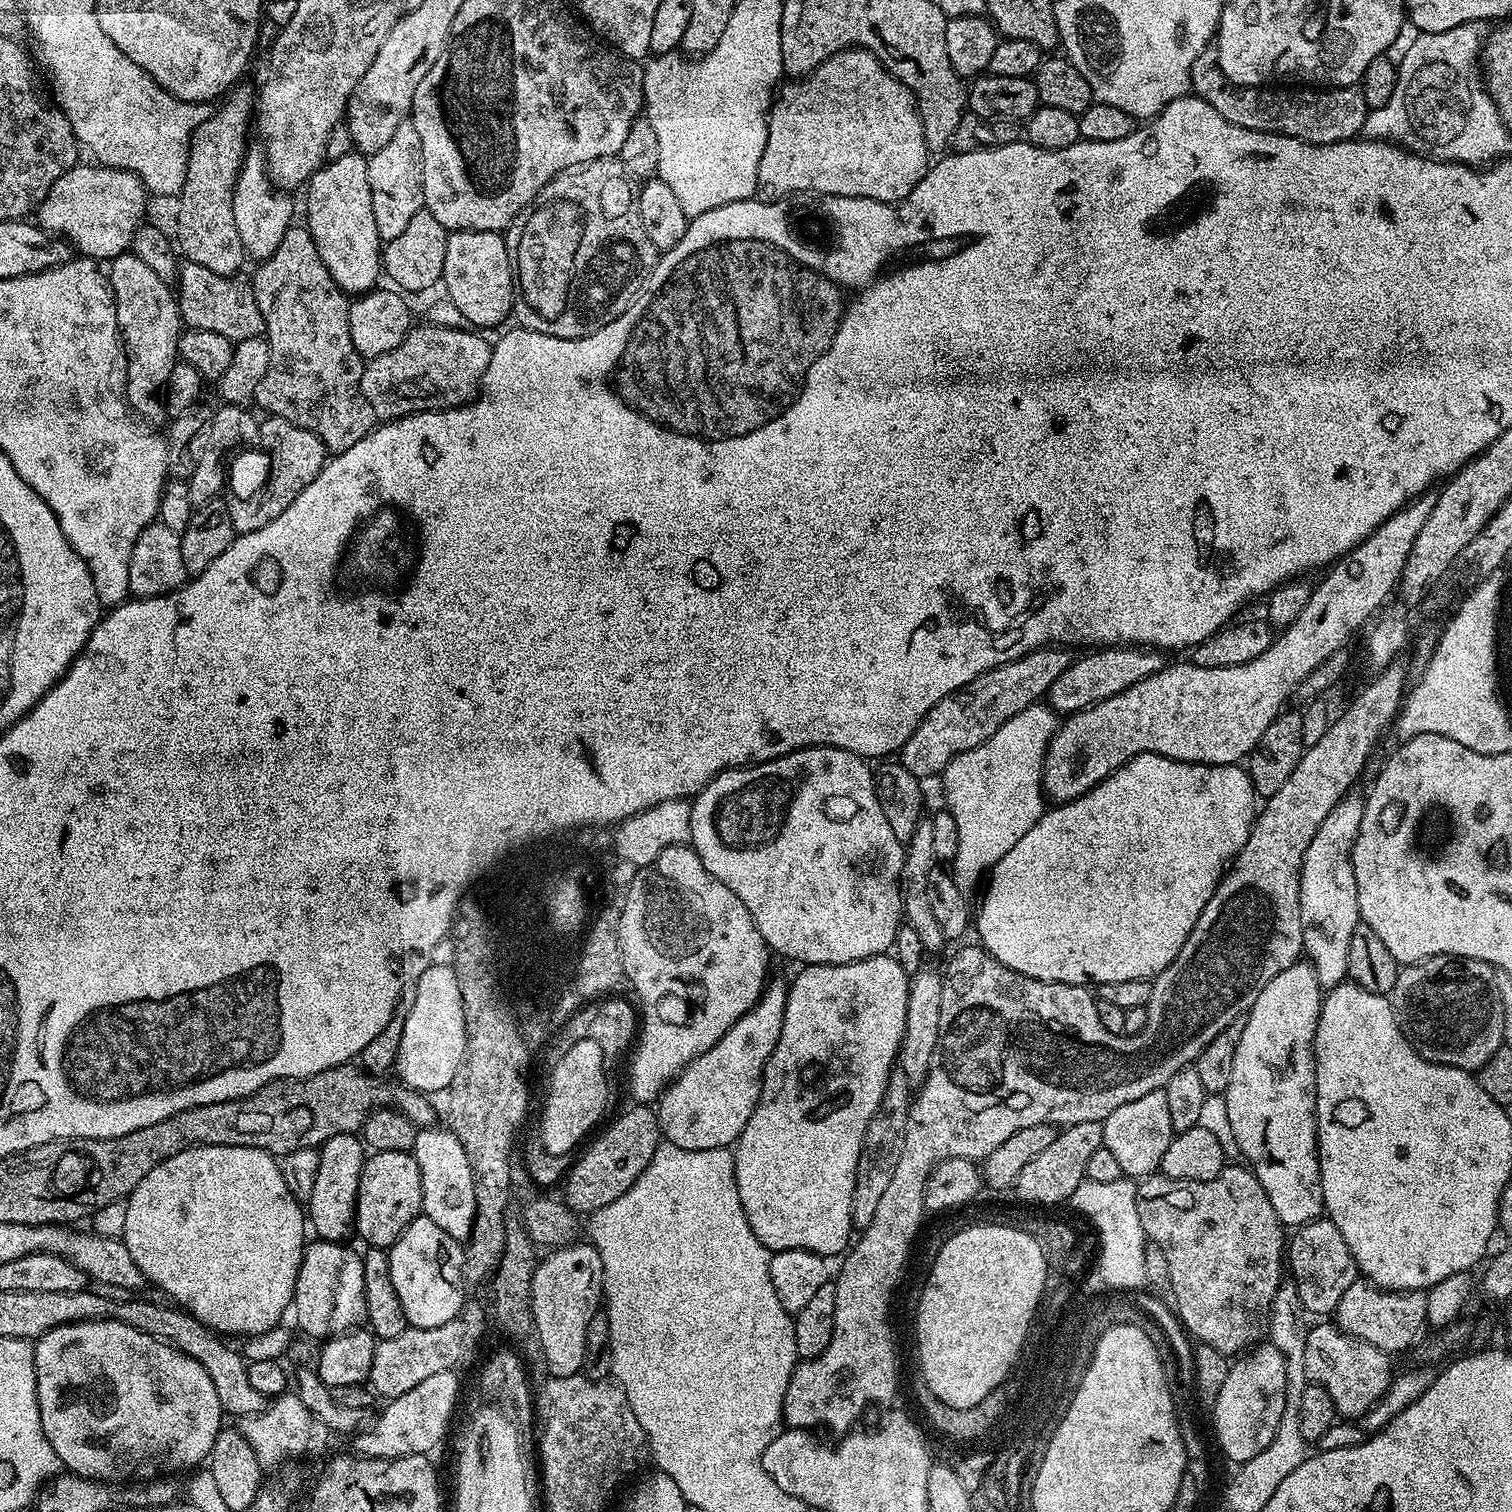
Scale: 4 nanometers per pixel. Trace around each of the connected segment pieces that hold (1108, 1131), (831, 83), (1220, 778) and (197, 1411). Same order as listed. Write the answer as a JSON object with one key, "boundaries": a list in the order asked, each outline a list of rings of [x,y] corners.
{"boundaries":[[[[1163,1088],[1150,1094],[1142,1094],[1142,1098],[1126,1102],[1126,1106],[1118,1106],[1118,1110],[1114,1110],[1114,1114],[1110,1114],[1102,1123],[1102,1147],[1110,1150],[1110,1154],[1114,1154],[1118,1166],[1122,1166],[1125,1177],[1147,1178],[1159,1169],[1162,1154],[1166,1154],[1166,1146],[1170,1146],[1174,1135],[1170,1126],[1170,1109],[1166,1107],[1166,1094]]],[[[848,48],[844,52],[834,54],[826,62],[822,62],[822,66],[815,68],[809,76],[793,79],[788,82],[788,85],[786,84],[779,89],[767,115],[766,150],[762,150],[762,158],[758,162],[756,190],[765,201],[783,200],[797,194],[815,194],[818,196],[870,198],[883,204],[898,204],[901,200],[906,199],[910,190],[914,190],[914,186],[918,186],[918,182],[922,182],[922,178],[928,173],[930,167],[930,153],[926,146],[920,113],[916,110],[916,99],[905,84],[898,82],[898,78],[894,78],[884,69],[882,62],[878,62],[878,58],[874,58],[874,54],[870,54],[865,48]]],[[[1143,752],[1141,756],[1129,760],[1123,768],[1111,772],[1098,787],[1091,788],[1084,796],[1049,807],[1038,818],[1038,822],[1034,822],[1034,826],[1022,834],[1022,839],[1011,850],[1006,850],[1006,854],[1002,854],[1002,858],[986,877],[988,889],[980,900],[980,909],[974,912],[974,932],[980,935],[979,947],[1002,962],[1002,966],[1042,982],[1088,986],[1106,982],[1152,980],[1162,970],[1166,970],[1174,958],[1178,958],[1182,942],[1190,938],[1190,930],[1194,930],[1198,914],[1202,914],[1206,902],[1210,902],[1214,890],[1220,884],[1226,865],[1235,860],[1242,850],[1257,815],[1256,787],[1240,764],[1187,764],[1153,752]]],[[[79,1320],[77,1324],[60,1324],[56,1328],[39,1337],[35,1341],[34,1374],[36,1375],[36,1397],[38,1398],[38,1414],[42,1418],[42,1430],[54,1446],[54,1454],[58,1454],[61,1465],[73,1476],[85,1476],[87,1480],[103,1480],[105,1482],[147,1482],[155,1480],[161,1474],[176,1474],[183,1468],[195,1469],[209,1459],[212,1447],[222,1427],[222,1413],[218,1394],[214,1390],[214,1382],[210,1382],[210,1374],[196,1360],[192,1360],[185,1352],[179,1352],[164,1340],[146,1334],[134,1326],[126,1326],[117,1320]]]]}

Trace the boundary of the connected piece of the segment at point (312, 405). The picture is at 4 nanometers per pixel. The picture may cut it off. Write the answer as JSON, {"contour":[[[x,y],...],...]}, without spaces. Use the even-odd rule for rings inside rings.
{"contour":[[[304,226],[289,228],[288,233],[282,238],[278,250],[274,250],[274,254],[270,254],[268,260],[257,263],[255,267],[256,273],[250,276],[250,283],[254,298],[258,302],[258,310],[264,319],[264,332],[270,346],[270,366],[266,370],[262,382],[258,382],[258,390],[254,397],[254,404],[257,404],[255,407],[261,413],[286,418],[286,422],[294,422],[294,426],[302,426],[302,430],[310,430],[310,434],[314,434],[324,444],[329,453],[335,454],[350,450],[350,446],[354,446],[354,442],[362,442],[362,438],[366,438],[369,432],[377,427],[378,421],[374,410],[370,410],[370,402],[366,402],[366,398],[360,392],[360,383],[362,382],[366,361],[363,356],[358,354],[358,350],[354,350],[354,342],[350,339],[349,297],[336,285],[334,278],[330,278],[330,270],[326,270],[322,258],[318,255],[318,246],[314,246],[314,238],[308,232],[307,227]]]}

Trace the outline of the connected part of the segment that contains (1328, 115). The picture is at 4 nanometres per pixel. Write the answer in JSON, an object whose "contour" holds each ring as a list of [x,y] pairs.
{"contour":[[[1205,50],[1194,62],[1191,91],[1210,106],[1214,106],[1214,110],[1218,110],[1218,114],[1222,114],[1226,122],[1234,122],[1234,126],[1242,126],[1255,132],[1281,132],[1283,136],[1293,136],[1311,144],[1333,144],[1343,140],[1357,139],[1363,133],[1364,123],[1370,111],[1366,106],[1366,98],[1356,86],[1300,90],[1304,92],[1268,92],[1272,90],[1265,90],[1260,86],[1234,84],[1226,78],[1226,74],[1220,68],[1220,61],[1212,50]]]}

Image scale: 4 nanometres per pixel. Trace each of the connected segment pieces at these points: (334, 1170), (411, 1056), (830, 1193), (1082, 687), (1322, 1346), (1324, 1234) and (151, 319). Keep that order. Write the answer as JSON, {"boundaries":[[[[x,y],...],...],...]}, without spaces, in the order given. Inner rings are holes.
{"boundaries":[[[[338,1134],[318,1149],[318,1175],[314,1178],[314,1190],[306,1202],[306,1216],[310,1228],[321,1240],[347,1241],[356,1227],[356,1191],[362,1178],[366,1149],[356,1134]]],[[[429,963],[428,968],[415,981],[416,993],[414,1006],[410,1006],[410,1018],[406,1018],[406,1026],[402,1030],[402,1046],[398,1050],[395,1075],[402,1084],[425,1094],[443,1093],[450,1086],[454,1074],[464,1057],[466,1050],[466,1014],[464,1013],[464,991],[460,989],[460,975],[451,964],[438,966]]],[[[892,954],[871,956],[849,964],[810,964],[801,967],[799,971],[800,973],[788,984],[788,997],[784,999],[784,1017],[780,1023],[778,1042],[764,1067],[758,1106],[754,1106],[754,1114],[750,1114],[750,1122],[746,1122],[746,1130],[742,1130],[734,1145],[736,1158],[734,1178],[738,1182],[738,1198],[742,1198],[742,1210],[746,1210],[750,1230],[754,1230],[754,1238],[758,1238],[758,1242],[762,1242],[762,1246],[766,1246],[769,1252],[810,1250],[825,1258],[833,1258],[832,1256],[840,1258],[849,1251],[854,1240],[852,1199],[856,1167],[858,1158],[862,1154],[862,1138],[866,1134],[866,1126],[870,1126],[870,1118],[874,1118],[882,1102],[882,1094],[886,1094],[890,1074],[898,1064],[900,1043],[906,1030],[910,976],[902,970],[902,966]]],[[[1104,646],[1092,650],[1089,656],[1077,655],[1072,664],[1054,682],[1048,690],[1046,703],[1057,714],[1081,712],[1114,694],[1122,694],[1134,682],[1158,674],[1166,666],[1165,653],[1159,648],[1147,646]]],[[[1316,1322],[1306,1334],[1304,1369],[1309,1384],[1324,1387],[1333,1399],[1337,1413],[1344,1418],[1359,1418],[1368,1413],[1388,1393],[1394,1379],[1389,1353],[1354,1338],[1332,1322]]],[[[1327,1218],[1312,1220],[1308,1224],[1299,1225],[1291,1233],[1286,1244],[1286,1268],[1290,1273],[1291,1283],[1296,1290],[1296,1297],[1304,1307],[1305,1313],[1324,1318],[1335,1313],[1338,1302],[1342,1302],[1342,1294],[1350,1290],[1350,1286],[1358,1279],[1358,1269],[1354,1262],[1354,1254],[1350,1254],[1350,1246],[1346,1246],[1346,1238],[1342,1238],[1342,1230],[1334,1226]]],[[[131,250],[114,257],[107,265],[106,275],[114,294],[116,321],[128,363],[128,404],[137,417],[156,422],[152,420],[166,416],[164,395],[180,355],[180,305],[170,285]]]]}

